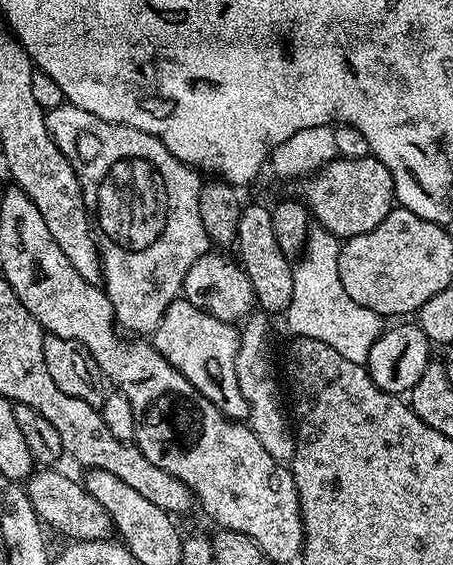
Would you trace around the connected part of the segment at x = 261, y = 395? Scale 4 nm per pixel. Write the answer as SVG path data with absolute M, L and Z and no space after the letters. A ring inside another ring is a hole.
M262 309L252 310L240 326L237 361L237 388L245 397L248 408L247 424L261 447L278 463L286 464L295 455L295 440L290 420L283 417L277 401L277 387L272 377L273 361L269 343L270 314Z

